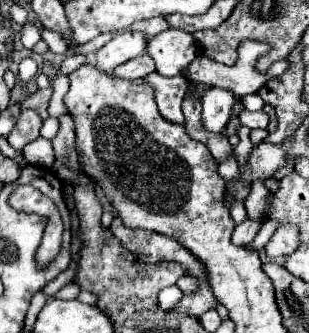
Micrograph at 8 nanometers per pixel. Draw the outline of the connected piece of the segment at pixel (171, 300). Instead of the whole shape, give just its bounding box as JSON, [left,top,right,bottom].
[158,286,182,310]

